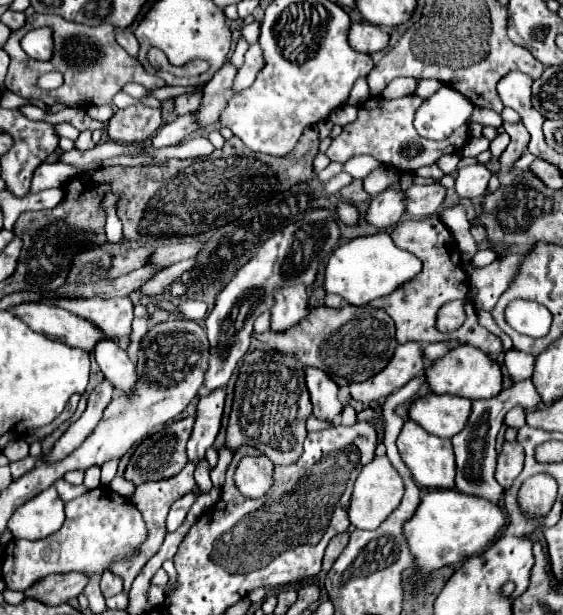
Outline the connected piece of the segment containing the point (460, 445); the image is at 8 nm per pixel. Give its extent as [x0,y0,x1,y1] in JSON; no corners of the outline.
[451,378,541,500]

